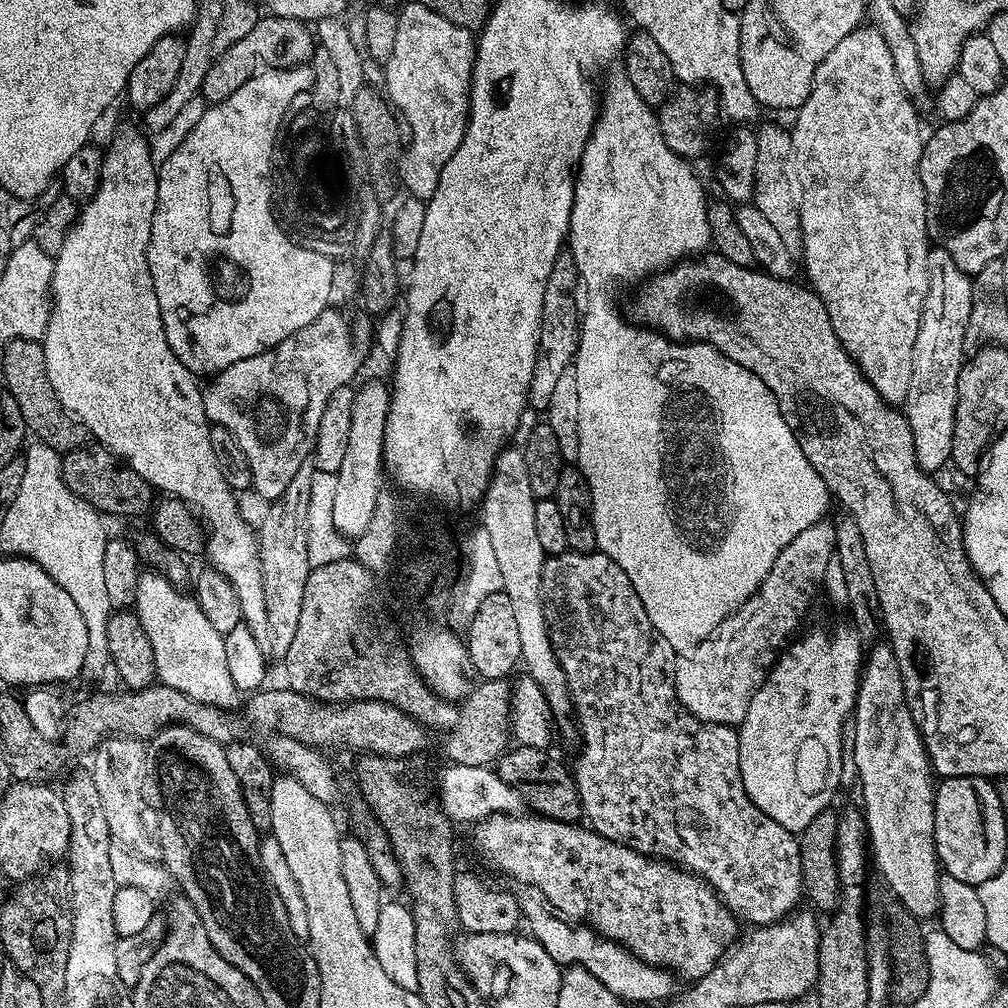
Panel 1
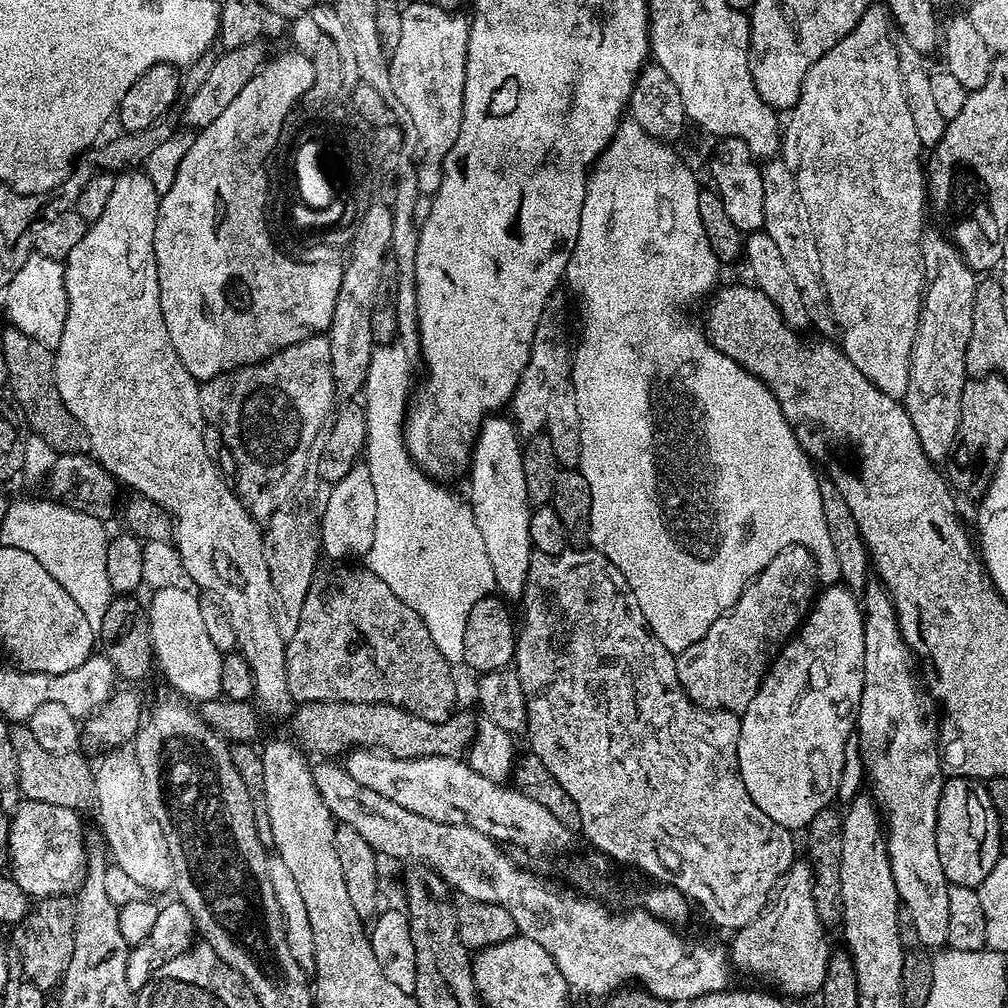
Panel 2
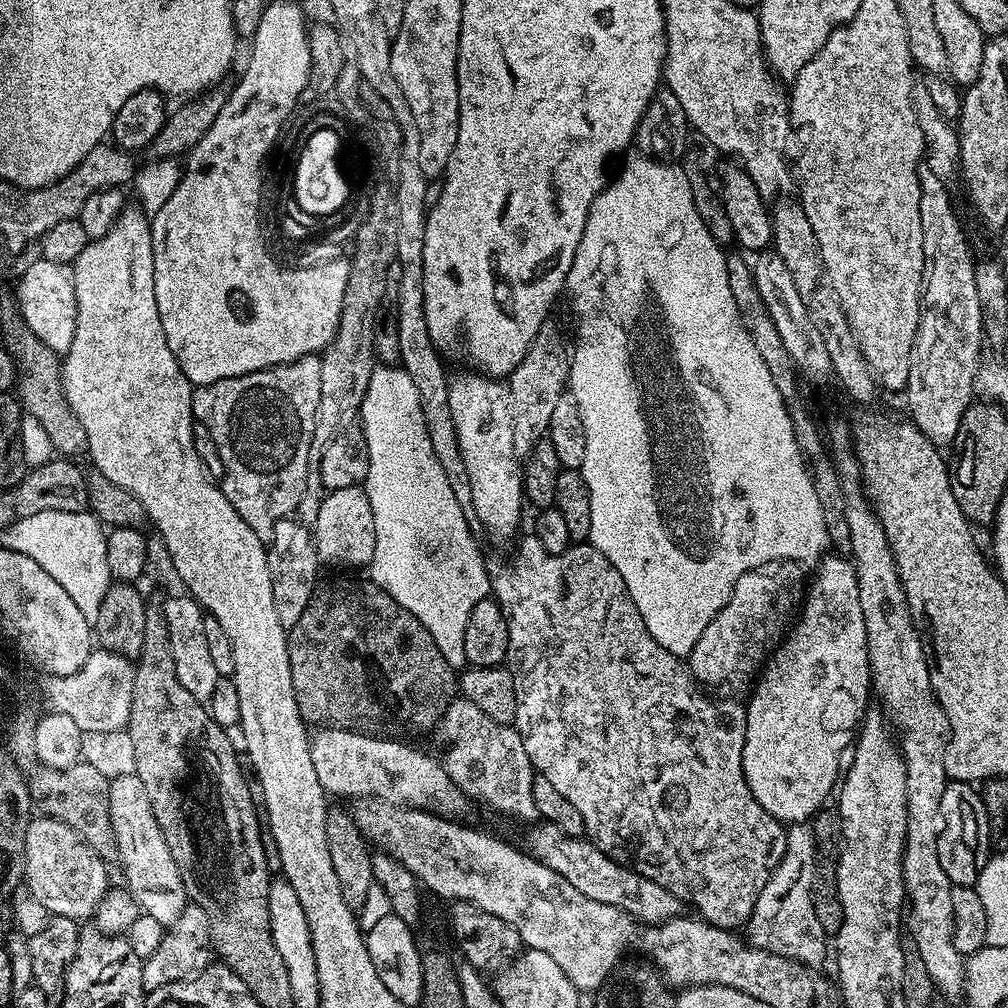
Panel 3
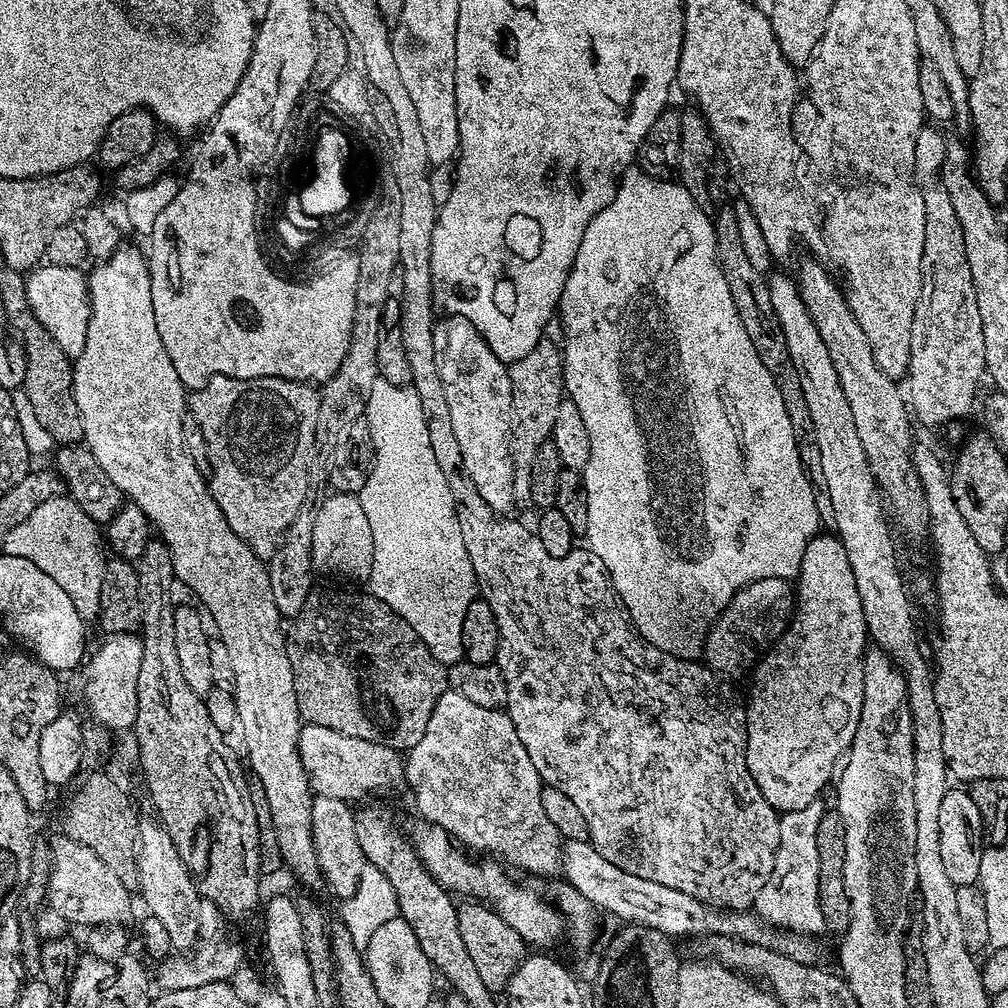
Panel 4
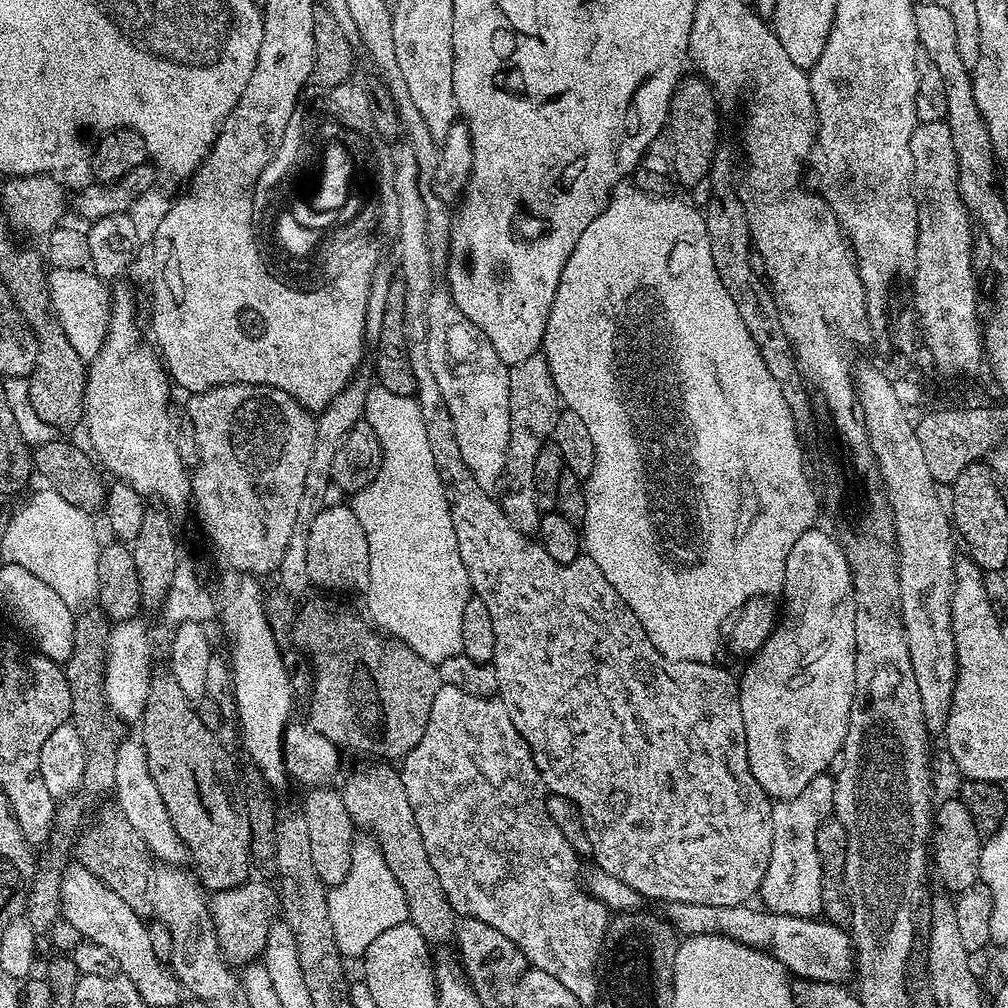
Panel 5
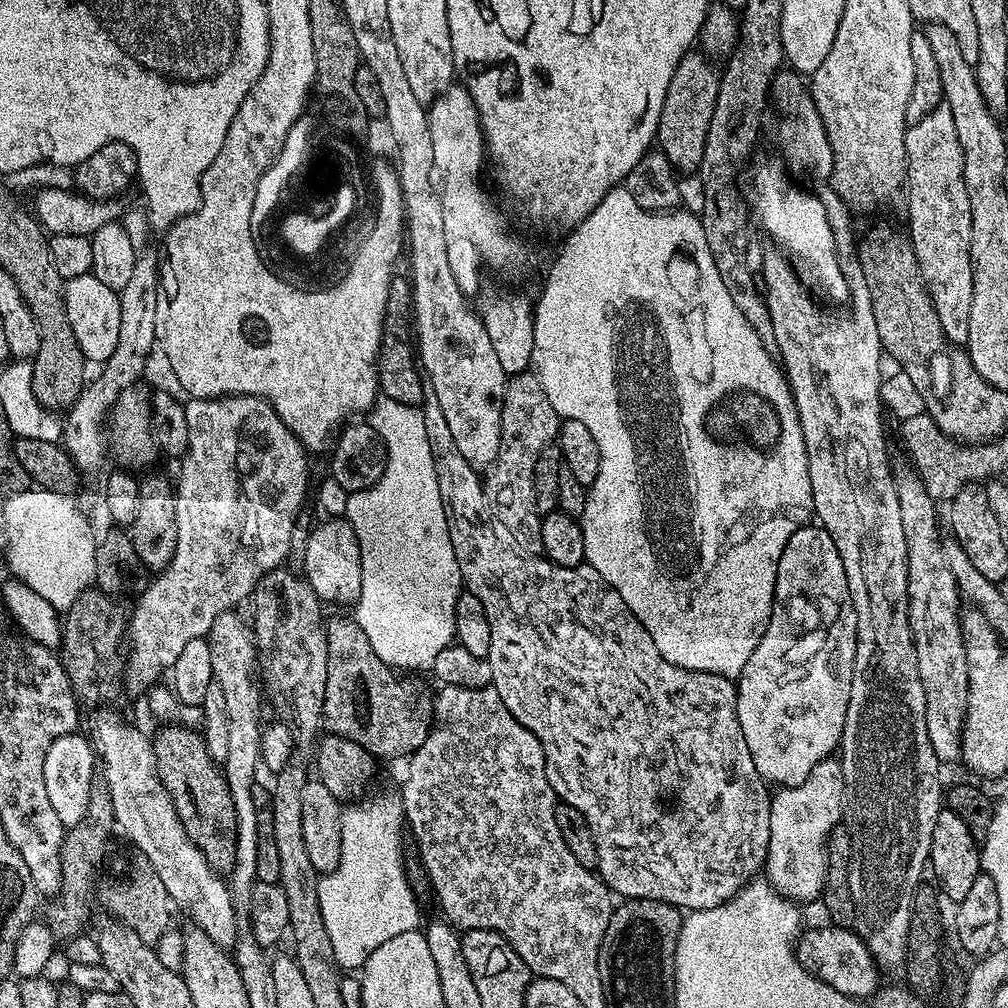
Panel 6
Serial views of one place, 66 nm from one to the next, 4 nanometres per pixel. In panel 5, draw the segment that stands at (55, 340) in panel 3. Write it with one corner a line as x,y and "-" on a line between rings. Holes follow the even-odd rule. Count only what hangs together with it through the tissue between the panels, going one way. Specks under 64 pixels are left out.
52,268
47,273
48,297
52,303
52,312
62,326
70,346
86,362
91,362
102,350
108,333
108,319
112,309
109,289
105,281
88,270
58,270

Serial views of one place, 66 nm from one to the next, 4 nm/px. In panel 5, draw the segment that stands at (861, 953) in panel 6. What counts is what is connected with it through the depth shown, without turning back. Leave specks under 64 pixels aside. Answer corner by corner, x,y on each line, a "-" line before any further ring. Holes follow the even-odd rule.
673,900
667,905
666,919
679,935
685,937
726,935
740,944
767,950
793,977
802,980
844,984
848,979
853,979
856,949
852,946
851,935
845,929
834,926
823,918
787,916
752,907
748,904
702,906
694,902

